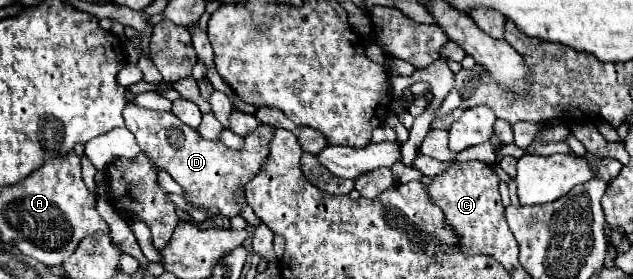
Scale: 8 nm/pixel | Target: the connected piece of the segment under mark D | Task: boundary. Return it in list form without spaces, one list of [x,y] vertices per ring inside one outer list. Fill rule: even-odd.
[[[129,102],[123,110],[125,128],[133,132],[141,152],[145,152],[157,168],[163,168],[185,190],[185,200],[193,208],[215,208],[219,214],[233,218],[241,212],[239,198],[245,198],[245,184],[255,178],[267,156],[275,128],[259,124],[251,134],[243,136],[241,150],[227,148],[223,142],[205,140],[197,130],[187,128],[173,112],[143,110]]]

